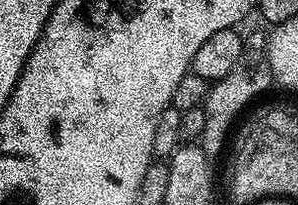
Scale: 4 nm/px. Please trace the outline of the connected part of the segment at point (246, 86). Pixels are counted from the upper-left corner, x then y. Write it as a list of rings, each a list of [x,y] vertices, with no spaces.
[[[255,31],[249,34],[243,41],[243,52],[237,61],[237,65],[233,65],[233,69],[229,69],[229,73],[223,79],[214,80],[210,84],[206,99],[203,100],[201,106],[205,113],[205,129],[201,136],[201,146],[203,151],[209,157],[216,157],[223,151],[223,146],[227,143],[227,134],[231,131],[231,126],[235,123],[235,118],[239,115],[239,110],[246,105],[250,99],[258,97],[262,91],[267,91],[273,87],[273,76],[271,73],[271,62],[267,56],[267,40],[266,34]]]

